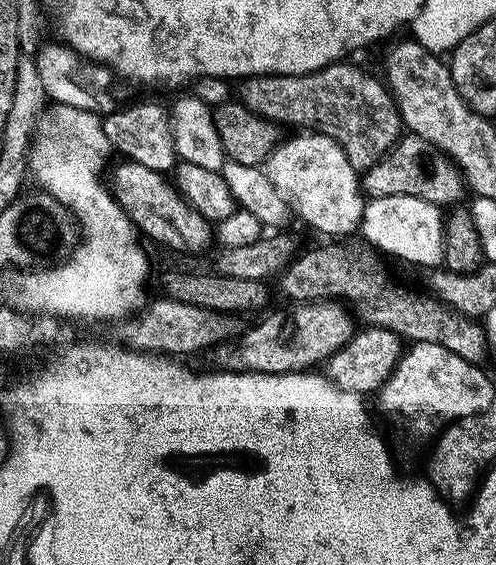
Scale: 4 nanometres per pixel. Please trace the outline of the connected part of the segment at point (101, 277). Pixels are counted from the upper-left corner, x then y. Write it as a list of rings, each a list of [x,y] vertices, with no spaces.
[[[42,137],[34,140],[29,156],[29,175],[36,179],[42,190],[59,198],[61,203],[71,210],[75,222],[79,224],[81,238],[74,251],[71,252],[65,265],[51,265],[39,269],[39,295],[47,295],[47,315],[66,319],[111,319],[114,315],[127,317],[138,312],[144,306],[143,286],[147,283],[147,274],[151,267],[147,264],[147,255],[131,240],[136,234],[131,218],[123,211],[122,205],[115,202],[114,194],[108,184],[99,180],[107,154],[112,154],[113,148],[106,141],[89,143],[80,139],[69,141],[49,141]]]

